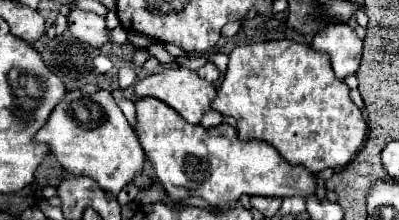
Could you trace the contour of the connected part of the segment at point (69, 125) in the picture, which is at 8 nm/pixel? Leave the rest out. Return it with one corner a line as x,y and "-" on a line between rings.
100,89
88,97
82,95
82,91
68,91
60,105
52,111
46,125
36,133
36,141
48,143
50,151
66,171
92,177
112,195
118,195
120,189
132,183
134,177
146,167
146,155
134,129
116,105
112,93
106,89

